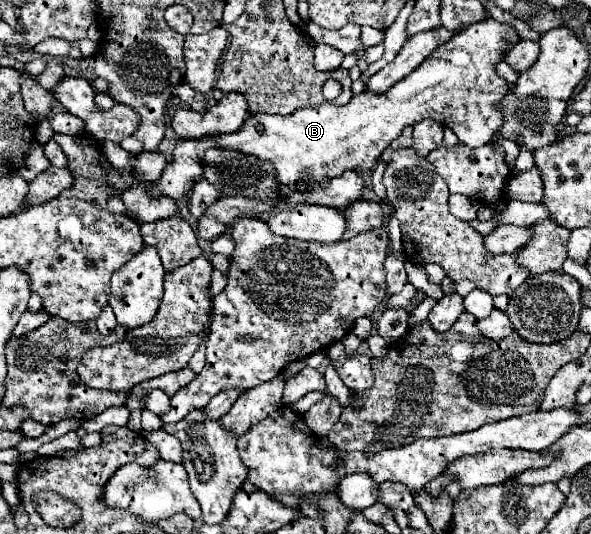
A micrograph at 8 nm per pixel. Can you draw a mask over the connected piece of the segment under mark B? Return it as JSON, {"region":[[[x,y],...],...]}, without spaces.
{"region":[[[489,18],[451,36],[447,44],[435,48],[427,60],[385,94],[371,94],[365,90],[359,96],[353,96],[347,106],[323,104],[315,108],[299,108],[287,116],[253,114],[239,132],[201,140],[181,140],[175,148],[173,162],[167,164],[151,194],[167,194],[173,200],[187,196],[193,182],[203,176],[203,152],[213,146],[271,160],[275,164],[275,178],[281,184],[293,184],[305,174],[323,180],[341,176],[345,170],[369,170],[405,126],[413,126],[425,118],[449,126],[461,144],[471,148],[483,146],[491,142],[499,124],[503,124],[503,114],[499,112],[497,102],[503,100],[509,90],[507,82],[497,76],[495,64],[503,58],[503,48],[511,34],[515,34],[513,26]]]}

